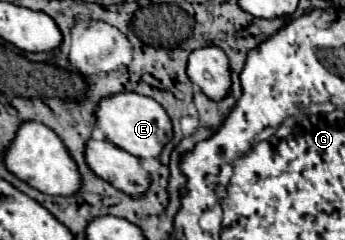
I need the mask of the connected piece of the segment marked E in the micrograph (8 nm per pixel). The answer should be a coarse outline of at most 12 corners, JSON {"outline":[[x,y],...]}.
{"outline":[[118,92],[96,128],[138,158],[158,158],[172,124],[156,100]]}

